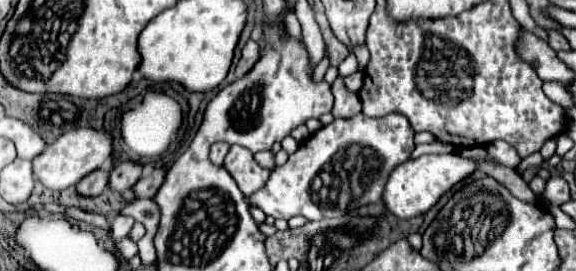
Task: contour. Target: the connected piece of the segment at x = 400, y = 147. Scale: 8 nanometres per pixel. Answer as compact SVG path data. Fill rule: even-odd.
M357 114L347 120L333 120L309 136L283 166L277 166L269 182L247 196L247 204L261 208L275 220L289 220L297 214L307 220L345 216L349 210L379 202L389 174L409 160L413 148L413 130L403 114L389 114L385 118Z

